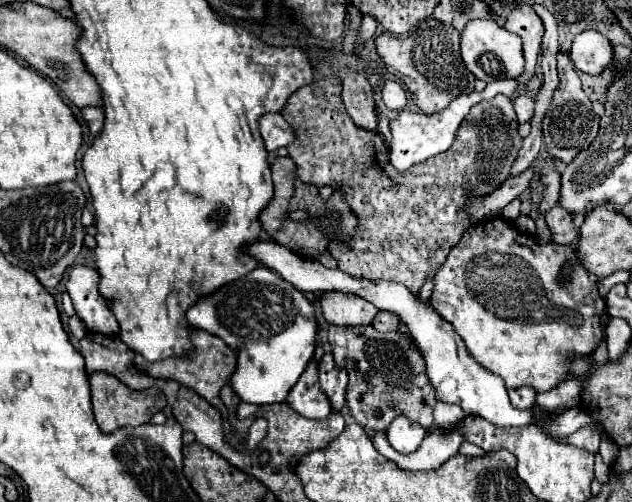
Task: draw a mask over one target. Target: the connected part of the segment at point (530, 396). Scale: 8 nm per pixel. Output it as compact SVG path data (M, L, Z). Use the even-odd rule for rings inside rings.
M519 387L517 391L509 391L509 399L515 409L531 409L535 405L537 391L533 387Z

